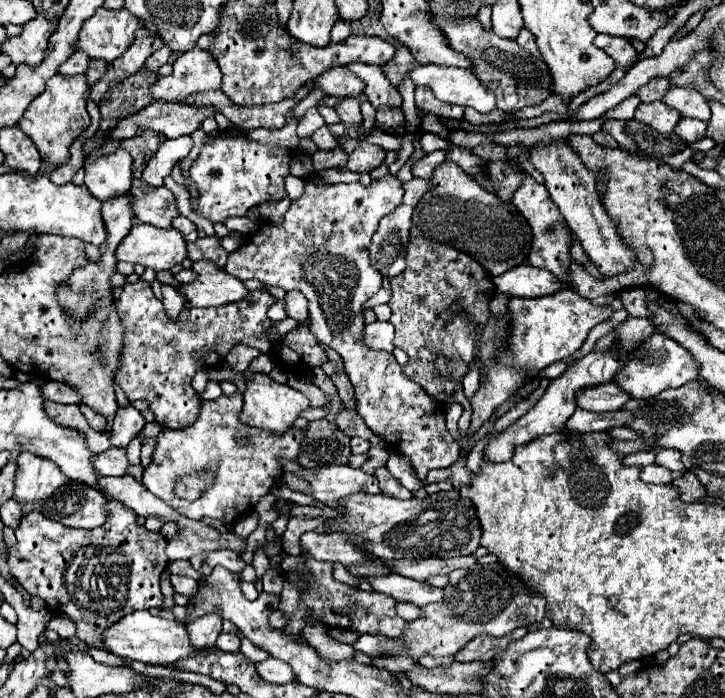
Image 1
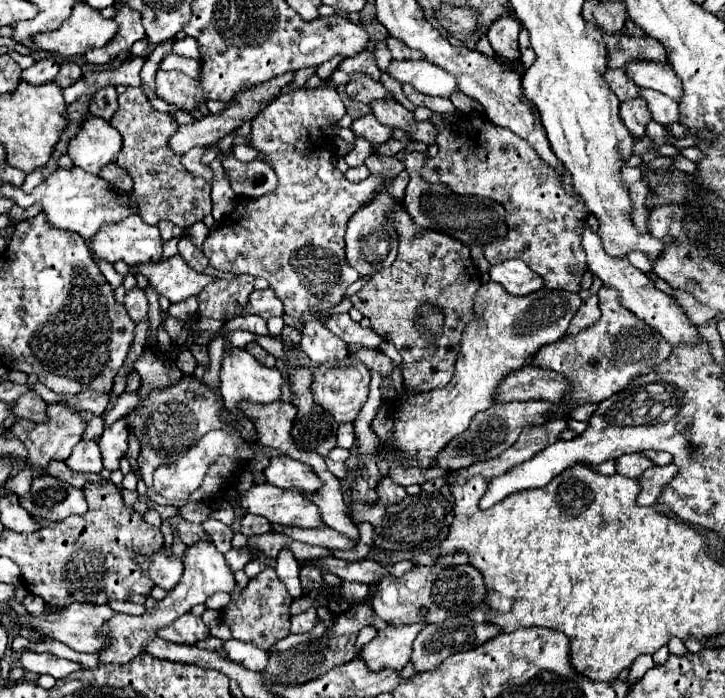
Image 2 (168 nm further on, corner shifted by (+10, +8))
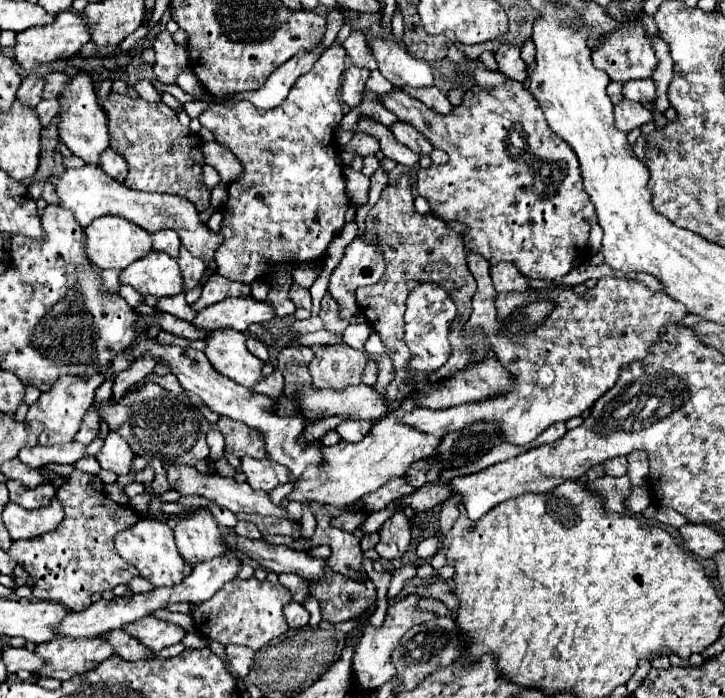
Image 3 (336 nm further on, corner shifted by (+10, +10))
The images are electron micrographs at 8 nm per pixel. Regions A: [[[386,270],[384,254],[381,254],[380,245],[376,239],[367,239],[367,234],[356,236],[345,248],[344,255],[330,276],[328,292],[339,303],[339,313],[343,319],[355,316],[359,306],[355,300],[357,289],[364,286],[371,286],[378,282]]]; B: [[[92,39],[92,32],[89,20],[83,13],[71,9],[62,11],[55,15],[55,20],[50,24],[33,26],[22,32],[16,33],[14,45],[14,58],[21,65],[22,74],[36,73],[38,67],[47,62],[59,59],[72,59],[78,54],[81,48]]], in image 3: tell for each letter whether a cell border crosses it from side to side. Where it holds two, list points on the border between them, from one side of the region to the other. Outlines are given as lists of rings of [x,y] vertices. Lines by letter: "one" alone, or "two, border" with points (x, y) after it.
A: one
B: one

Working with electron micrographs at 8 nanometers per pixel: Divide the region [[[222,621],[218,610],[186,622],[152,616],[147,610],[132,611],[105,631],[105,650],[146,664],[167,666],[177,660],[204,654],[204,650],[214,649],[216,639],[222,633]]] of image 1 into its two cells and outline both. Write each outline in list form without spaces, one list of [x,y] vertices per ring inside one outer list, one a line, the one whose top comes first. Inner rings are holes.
[[[147,610],[132,611],[105,631],[105,650],[117,656],[132,658],[154,666],[167,666],[177,660],[204,654],[203,648],[194,647],[186,631],[185,622],[152,616]]]
[[[214,611],[199,618],[186,621],[186,631],[194,647],[210,650],[215,648],[216,639],[222,633],[222,614]]]

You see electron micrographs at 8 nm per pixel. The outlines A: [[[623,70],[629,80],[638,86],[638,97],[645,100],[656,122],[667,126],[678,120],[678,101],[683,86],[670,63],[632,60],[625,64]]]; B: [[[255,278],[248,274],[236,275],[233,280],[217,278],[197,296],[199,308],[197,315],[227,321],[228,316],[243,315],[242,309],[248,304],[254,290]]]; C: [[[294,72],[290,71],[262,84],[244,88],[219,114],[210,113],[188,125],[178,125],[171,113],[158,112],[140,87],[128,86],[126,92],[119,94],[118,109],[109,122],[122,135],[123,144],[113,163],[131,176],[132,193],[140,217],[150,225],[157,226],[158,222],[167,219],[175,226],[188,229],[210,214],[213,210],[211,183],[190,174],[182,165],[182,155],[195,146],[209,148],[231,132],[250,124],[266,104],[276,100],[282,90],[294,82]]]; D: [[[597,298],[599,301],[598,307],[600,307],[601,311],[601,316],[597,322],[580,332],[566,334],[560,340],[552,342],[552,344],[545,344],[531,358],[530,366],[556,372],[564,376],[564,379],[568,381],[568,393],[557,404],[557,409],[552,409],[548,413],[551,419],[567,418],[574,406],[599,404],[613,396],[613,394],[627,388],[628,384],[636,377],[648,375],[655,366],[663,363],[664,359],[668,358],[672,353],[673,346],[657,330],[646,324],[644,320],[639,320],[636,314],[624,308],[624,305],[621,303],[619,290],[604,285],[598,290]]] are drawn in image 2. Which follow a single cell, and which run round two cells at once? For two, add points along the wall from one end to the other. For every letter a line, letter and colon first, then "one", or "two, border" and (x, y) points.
A: two, border (639, 89), (641, 87), (656, 89), (670, 95), (677, 101)
B: one
C: two, border (179, 125), (168, 141), (168, 144), (181, 155)
D: one

